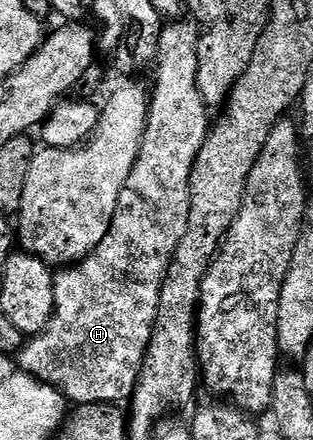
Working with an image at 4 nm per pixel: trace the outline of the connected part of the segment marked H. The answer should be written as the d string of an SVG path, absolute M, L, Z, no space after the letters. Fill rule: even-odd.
M178 20L173 24L163 25L162 35L160 36L160 44L158 45L158 57L154 70L154 90L149 95L150 111L146 117L146 131L144 132L144 140L142 147L138 153L136 164L132 168L132 172L126 181L124 192L120 192L120 200L116 204L116 212L112 224L108 228L108 236L104 236L104 240L100 240L98 247L93 250L88 257L83 258L81 262L71 265L69 268L62 268L54 275L54 315L50 317L50 323L46 329L40 334L35 334L23 345L22 349L16 355L18 367L24 372L28 372L32 377L38 379L39 382L55 386L58 391L64 395L71 403L78 406L87 406L88 404L96 404L97 402L109 402L111 404L122 404L133 398L134 389L138 383L140 376L140 368L142 361L146 355L150 341L152 340L152 332L154 331L154 321L156 320L156 312L160 304L160 292L162 285L166 279L166 273L170 267L170 262L174 258L176 248L180 244L180 240L184 236L184 232L188 228L188 212L190 211L190 181L192 180L192 168L196 164L196 156L200 152L200 148L204 144L207 133L212 125L211 118L206 116L208 107L205 100L200 96L198 91L198 40L200 31L193 21Z

